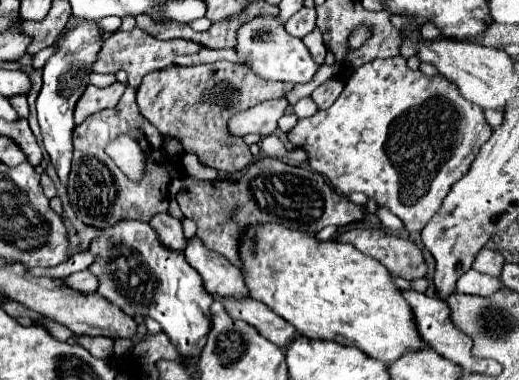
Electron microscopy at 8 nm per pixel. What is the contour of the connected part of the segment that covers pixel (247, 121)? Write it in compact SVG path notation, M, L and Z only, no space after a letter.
M286 99L264 101L252 109L246 109L244 113L232 115L228 121L228 131L234 137L244 137L248 133L270 135L270 133L274 133L276 123L284 115L286 107L288 107Z

